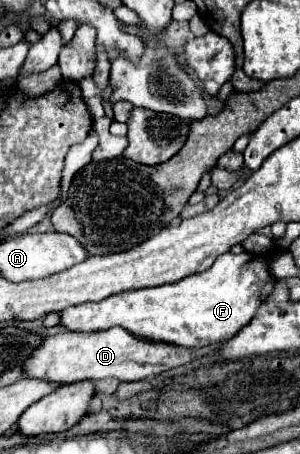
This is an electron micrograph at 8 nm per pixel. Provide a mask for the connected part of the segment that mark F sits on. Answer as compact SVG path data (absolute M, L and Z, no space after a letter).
M249 252L221 254L215 264L195 276L157 288L113 294L101 302L87 302L59 312L59 324L69 332L99 332L121 326L137 338L165 342L183 348L205 348L219 340L233 338L251 322L257 308L273 292L275 278L265 266L267 256Z

